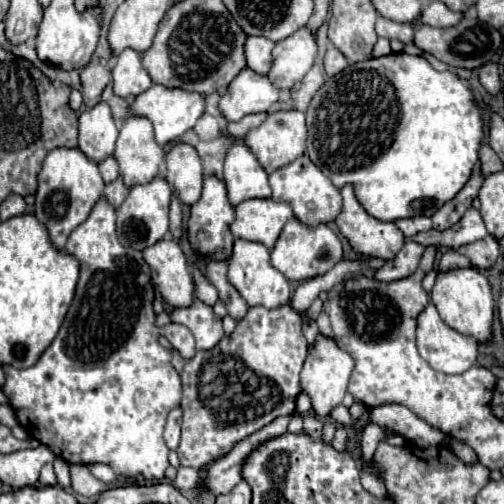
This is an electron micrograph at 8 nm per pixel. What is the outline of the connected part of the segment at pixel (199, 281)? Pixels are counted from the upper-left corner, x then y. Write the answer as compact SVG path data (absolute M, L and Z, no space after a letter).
M197 266L193 268L193 282L195 282L195 296L201 302L213 306L217 302L217 288L205 278L205 274Z

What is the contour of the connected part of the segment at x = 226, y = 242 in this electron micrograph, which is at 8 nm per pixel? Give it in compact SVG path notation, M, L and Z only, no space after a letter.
M205 176L203 194L201 194L199 202L191 206L191 216L189 216L189 224L187 224L187 236L189 236L193 250L197 250L203 256L227 260L233 250L233 240L235 240L229 230L233 218L235 218L235 210L233 210L231 202L227 200L225 182L219 180L217 176Z

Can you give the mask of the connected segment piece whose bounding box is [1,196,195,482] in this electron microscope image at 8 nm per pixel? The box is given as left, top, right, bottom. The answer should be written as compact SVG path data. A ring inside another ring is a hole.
M101 196L97 200L97 204L93 206L93 210L89 212L87 220L81 222L71 234L69 234L69 240L67 240L67 246L65 250L69 254L73 254L79 264L81 264L81 278L79 278L79 284L77 284L77 292L75 292L75 298L73 298L73 304L61 324L61 330L59 334L55 336L55 340L51 342L51 346L41 354L41 358L37 360L37 364L33 364L31 368L13 368L9 364L3 366L3 372L5 372L5 384L1 386L3 394L9 398L9 404L19 420L19 424L23 426L23 430L39 440L41 444L45 444L47 448L51 448L51 452L69 462L69 464L107 464L113 468L115 474L123 474L123 476L137 476L137 474L143 474L147 480L151 482L161 482L165 478L165 470L169 466L169 460L167 460L167 454L169 454L169 448L163 440L163 428L165 428L165 420L167 420L167 414L171 408L175 408L181 400L181 380L179 380L179 374L173 370L171 366L171 358L173 358L173 350L181 354L183 360L191 360L195 356L195 338L191 334L191 330L183 324L167 324L163 328L159 328L155 324L155 312L153 312L153 298L155 298L155 288L151 284L151 276L149 276L149 264L143 260L141 252L135 250L135 248L125 248L119 240L117 240L117 234L115 234L115 208L107 202L105 196ZM163 334L171 348L163 348L159 342L157 342L157 336Z

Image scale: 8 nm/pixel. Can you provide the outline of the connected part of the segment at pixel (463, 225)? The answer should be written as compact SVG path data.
M469 208L465 212L465 216L455 224L451 226L449 230L427 230L427 232L421 232L421 234L415 234L415 236L407 236L405 242L417 242L417 244L439 244L439 246L445 246L445 248L459 248L463 244L471 244L475 240L481 240L487 236L487 228L483 224L483 218L479 214L479 210L475 208Z

